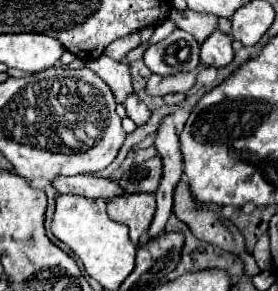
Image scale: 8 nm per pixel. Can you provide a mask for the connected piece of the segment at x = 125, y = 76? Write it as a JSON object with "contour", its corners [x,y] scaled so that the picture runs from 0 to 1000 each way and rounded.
{"contour":[[[360,192],[345,206],[324,206],[317,227],[403,302],[417,351],[446,351],[453,330],[475,309],[475,268],[468,268],[468,227],[410,213],[381,192]]]}

